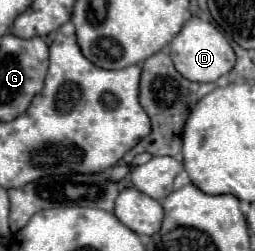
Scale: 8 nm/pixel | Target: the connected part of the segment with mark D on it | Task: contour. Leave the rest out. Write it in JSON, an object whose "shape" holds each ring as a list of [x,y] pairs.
{"shape":[[[195,16],[185,22],[183,30],[173,38],[169,48],[179,74],[191,78],[193,82],[215,82],[219,76],[227,74],[235,64],[235,52],[227,38],[213,24]]]}

